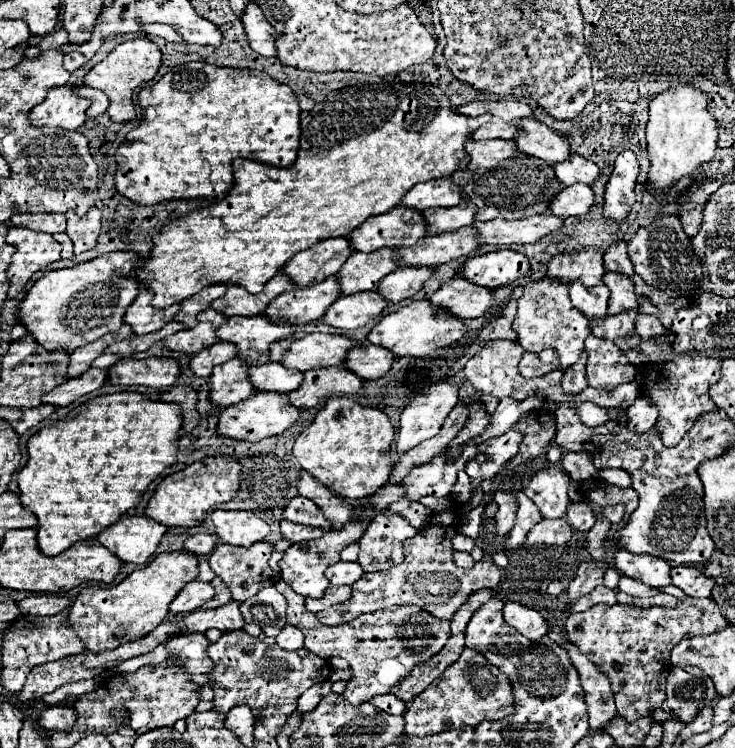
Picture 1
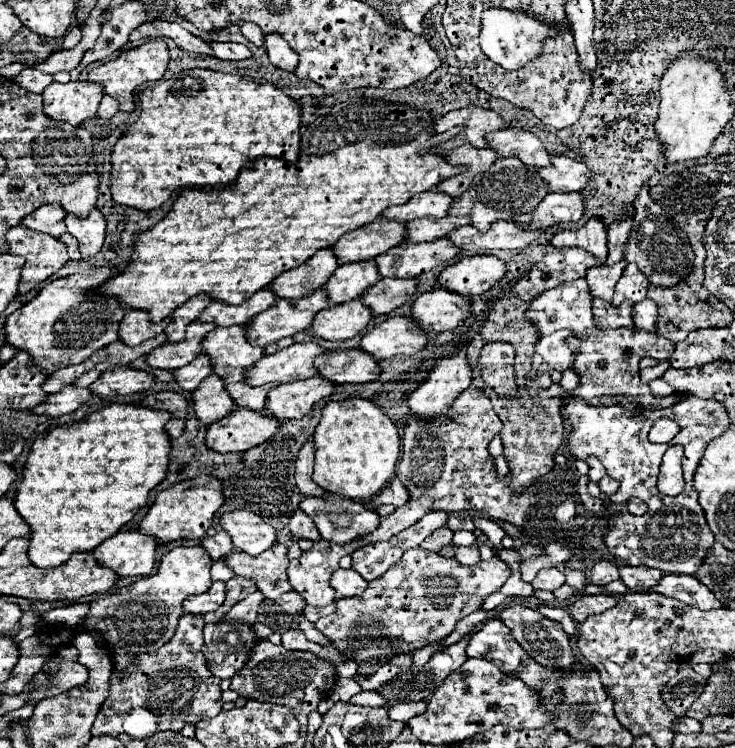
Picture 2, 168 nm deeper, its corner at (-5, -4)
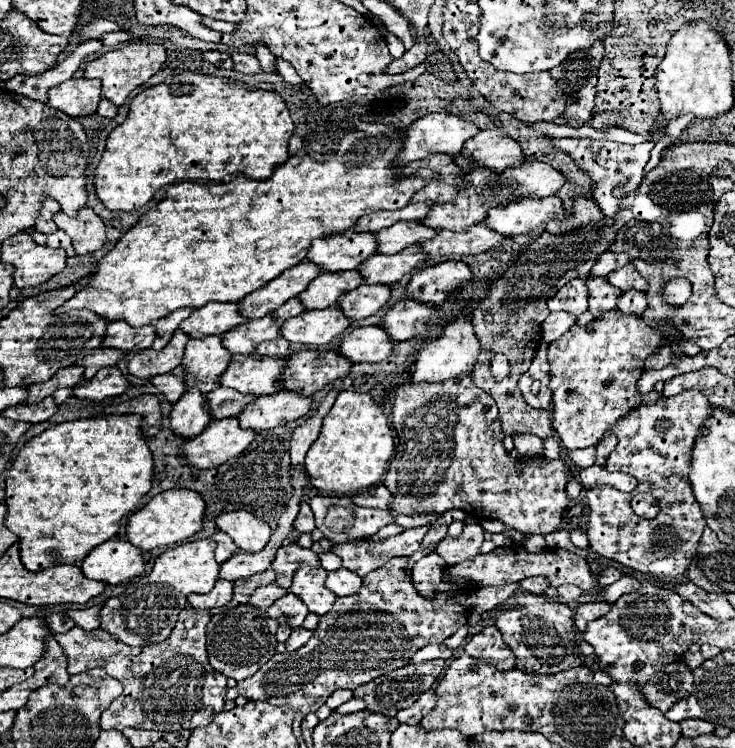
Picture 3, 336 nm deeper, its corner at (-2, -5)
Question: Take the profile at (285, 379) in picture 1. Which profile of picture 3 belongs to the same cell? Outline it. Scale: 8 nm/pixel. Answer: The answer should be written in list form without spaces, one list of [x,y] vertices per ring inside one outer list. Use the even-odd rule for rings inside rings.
[[[219,386],[213,392],[209,392],[209,404],[213,404],[213,418],[237,416],[247,404],[255,400],[257,400],[255,394],[241,394],[225,386]]]

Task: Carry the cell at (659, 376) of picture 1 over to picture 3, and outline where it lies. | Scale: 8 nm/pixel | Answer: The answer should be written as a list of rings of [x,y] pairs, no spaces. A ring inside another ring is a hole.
[[[623,292],[623,296],[617,302],[617,308],[623,314],[641,316],[649,306],[647,306],[647,300],[645,300],[645,294],[643,292]]]

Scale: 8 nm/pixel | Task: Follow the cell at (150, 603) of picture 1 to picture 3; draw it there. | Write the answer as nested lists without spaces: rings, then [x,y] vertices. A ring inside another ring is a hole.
[[[209,538],[185,542],[175,548],[167,548],[157,560],[149,576],[133,580],[123,594],[109,598],[101,612],[101,628],[107,630],[115,640],[127,646],[151,646],[161,644],[169,638],[179,612],[187,606],[191,592],[207,594],[219,576],[219,564],[213,558],[215,542]]]

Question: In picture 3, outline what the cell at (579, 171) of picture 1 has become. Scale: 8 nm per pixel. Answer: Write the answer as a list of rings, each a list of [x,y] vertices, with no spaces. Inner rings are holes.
[[[527,160],[521,168],[509,168],[503,172],[505,178],[517,180],[521,196],[527,198],[547,198],[559,192],[559,188],[567,182],[565,174],[545,162]]]

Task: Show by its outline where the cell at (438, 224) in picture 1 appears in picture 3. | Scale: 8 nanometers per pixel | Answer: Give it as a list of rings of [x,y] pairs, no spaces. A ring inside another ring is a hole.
[[[403,220],[397,222],[389,228],[383,228],[381,232],[377,232],[377,242],[379,242],[379,254],[397,254],[401,252],[405,246],[421,242],[421,240],[429,240],[437,234],[435,228],[429,228],[421,222],[413,222],[413,220]]]

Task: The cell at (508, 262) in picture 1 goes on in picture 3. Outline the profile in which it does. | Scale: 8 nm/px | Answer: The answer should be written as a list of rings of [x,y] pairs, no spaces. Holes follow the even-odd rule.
[[[441,262],[417,272],[407,284],[407,296],[427,304],[441,304],[449,294],[457,292],[473,278],[471,266],[465,262]]]

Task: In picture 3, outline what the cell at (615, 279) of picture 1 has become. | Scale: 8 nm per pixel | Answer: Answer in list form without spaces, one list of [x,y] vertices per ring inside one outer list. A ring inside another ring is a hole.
[[[629,262],[629,264],[625,264],[623,268],[619,268],[617,272],[611,272],[609,276],[607,276],[607,280],[609,280],[609,284],[613,284],[615,288],[619,288],[619,290],[639,290],[639,292],[645,292],[647,290],[647,282],[645,282],[645,278],[641,278],[639,276],[639,272],[635,270],[635,266]]]

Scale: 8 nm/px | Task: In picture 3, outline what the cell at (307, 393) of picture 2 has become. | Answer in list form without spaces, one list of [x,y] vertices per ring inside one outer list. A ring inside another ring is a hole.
[[[279,390],[275,394],[259,396],[253,404],[245,406],[245,410],[237,418],[243,428],[261,432],[303,418],[309,412],[311,412],[309,396],[291,390]]]

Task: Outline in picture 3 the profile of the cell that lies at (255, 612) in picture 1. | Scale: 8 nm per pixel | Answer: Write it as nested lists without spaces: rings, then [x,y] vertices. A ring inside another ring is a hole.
[[[287,592],[267,608],[269,618],[277,620],[277,624],[287,624],[289,628],[299,628],[307,614],[309,610],[305,604],[301,604],[301,600],[297,600],[293,592]]]

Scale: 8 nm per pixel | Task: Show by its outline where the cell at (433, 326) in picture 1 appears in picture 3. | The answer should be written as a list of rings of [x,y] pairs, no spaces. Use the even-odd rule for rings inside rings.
[[[381,326],[355,328],[343,336],[339,352],[351,362],[383,362],[391,356],[395,340]]]

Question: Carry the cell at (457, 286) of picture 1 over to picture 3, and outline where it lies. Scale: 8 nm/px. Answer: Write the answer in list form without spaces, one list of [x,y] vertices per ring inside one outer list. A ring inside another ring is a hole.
[[[405,298],[389,308],[389,312],[383,316],[381,326],[385,328],[385,332],[395,336],[397,342],[401,342],[425,332],[429,328],[429,318],[433,314],[435,306]]]

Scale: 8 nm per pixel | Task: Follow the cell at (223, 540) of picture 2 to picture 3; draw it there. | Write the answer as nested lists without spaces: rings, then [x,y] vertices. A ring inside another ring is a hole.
[[[215,532],[211,538],[213,538],[215,544],[217,544],[217,548],[215,548],[215,560],[217,560],[219,564],[225,562],[225,560],[229,560],[229,558],[237,552],[235,542],[233,542],[225,532]]]

